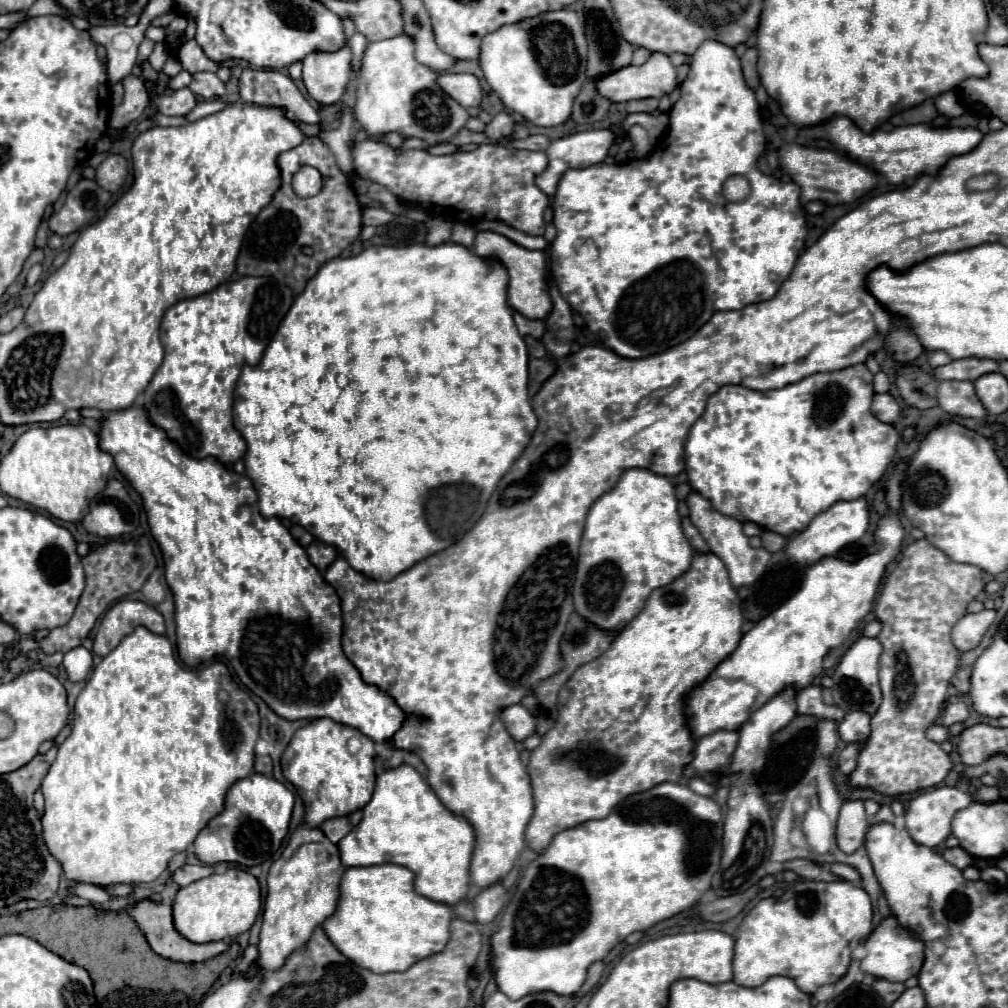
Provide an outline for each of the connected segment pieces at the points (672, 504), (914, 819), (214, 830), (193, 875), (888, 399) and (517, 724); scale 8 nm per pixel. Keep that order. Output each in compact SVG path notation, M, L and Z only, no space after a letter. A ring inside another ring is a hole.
M630 468L588 512L572 588L574 606L584 618L596 622L596 626L604 626L606 630L620 628L636 616L636 610L644 606L644 600L654 588L666 586L684 574L692 558L694 550L682 532L674 484L652 470ZM614 576L624 578L618 590Z
M940 786L940 788L932 788L932 790L926 790L926 792L920 792L916 798L910 800L908 810L904 812L906 830L908 830L908 834L912 836L912 840L916 844L922 844L922 846L928 846L928 848L942 846L944 840L952 832L950 830L952 816L956 814L956 810L962 810L970 802L972 800L970 800L970 796L966 792L962 792L958 788L952 788L952 786Z
M250 774L248 778L236 780L228 792L226 792L226 800L224 800L224 810L212 818L208 822L208 826L196 836L194 840L194 854L200 862L204 864L216 864L216 862L236 862L242 866L256 866L260 862L264 862L268 856L272 856L284 836L288 834L288 824L290 824L290 814L292 814L292 806L294 806L294 794L278 780L264 776L264 774Z
M186 864L186 866L178 868L178 870L172 874L172 880L174 880L178 886L188 886L188 884L200 880L200 878L206 878L206 876L212 874L212 872L214 872L214 870L212 870L210 866L190 866L190 864Z
M874 394L872 414L876 414L876 418L880 418L886 424L896 424L900 416L900 408L898 408L898 402L890 394Z
M512 704L512 706L506 706L502 712L500 712L500 720L502 724L506 726L506 730L510 732L510 736L514 740L524 740L528 736L532 736L536 732L536 726L534 726L534 716L520 704Z

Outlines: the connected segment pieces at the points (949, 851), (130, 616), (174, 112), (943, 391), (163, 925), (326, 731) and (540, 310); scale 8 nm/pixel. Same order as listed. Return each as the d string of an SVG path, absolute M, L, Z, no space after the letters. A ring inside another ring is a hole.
M946 848L946 860L960 870L974 864L974 858L966 850L960 850L960 848Z
M120 600L116 602L100 622L98 634L94 638L94 654L106 656L112 652L124 634L130 634L136 626L148 626L156 634L164 634L162 614L140 600Z
M180 88L172 94L152 94L152 102L166 116L186 116L196 106L196 96L190 88Z
M946 380L940 382L936 388L936 398L938 406L952 414L952 416L962 416L962 418L984 418L986 410L980 406L974 384L972 382L958 382L958 380Z
M138 900L134 904L130 904L126 908L126 912L134 918L134 922L138 924L138 928L144 932L150 948L164 956L164 958L170 958L170 960L178 960L178 962L202 962L202 960L208 960L208 958L214 958L218 956L220 952L224 952L228 948L226 942L204 942L204 944L194 944L190 940L186 940L176 928L174 928L174 922L172 922L172 904L166 904L166 902L152 902L152 900Z
M316 718L310 724L298 728L282 754L282 774L288 782L294 784L296 792L306 804L306 822L310 826L320 826L324 820L334 818L336 814L350 814L356 808L364 808L368 802L368 794L372 794L372 786L376 782L376 752L374 742L364 736L360 730L352 726L338 724L330 718ZM352 738L358 738L358 748L352 748Z
M478 232L476 242L474 242L474 252L478 256L494 256L502 260L508 268L508 304L512 310L518 314L530 318L530 320L544 320L550 310L552 310L552 300L548 294L548 284L546 284L546 256L540 250L528 250L512 240L508 240L502 234L496 232Z

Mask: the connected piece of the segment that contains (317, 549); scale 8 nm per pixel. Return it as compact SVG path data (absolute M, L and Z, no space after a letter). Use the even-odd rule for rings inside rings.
M314 540L314 542L306 548L306 552L308 552L310 562L312 562L320 572L324 572L324 570L336 560L336 556L338 556L338 550L336 550L334 546L330 546L330 544L326 544L326 542L320 542L320 540Z

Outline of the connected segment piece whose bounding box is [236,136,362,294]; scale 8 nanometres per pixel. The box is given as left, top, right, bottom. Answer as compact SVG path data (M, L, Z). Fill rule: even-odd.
M318 136L304 138L300 146L280 154L278 164L282 170L282 186L246 232L236 260L236 272L240 276L272 276L286 284L294 294L300 294L308 278L312 278L312 274L316 274L324 262L340 256L340 252L358 238L362 230L360 206L356 192L350 188L346 176L336 166L334 154ZM304 164L314 166L324 180L322 190L312 198L298 198L290 186L292 174ZM306 246L312 248L310 256L302 252ZM284 272L294 278L282 278Z

